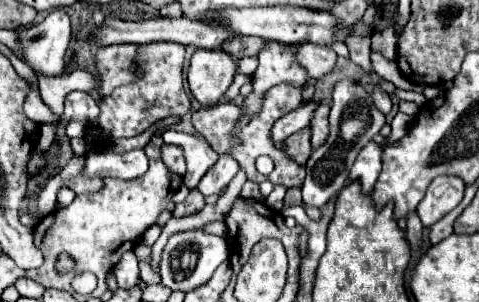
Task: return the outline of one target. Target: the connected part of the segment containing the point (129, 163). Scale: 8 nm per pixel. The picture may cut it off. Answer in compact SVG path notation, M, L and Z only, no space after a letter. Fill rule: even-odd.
M91 150L83 176L87 178L121 178L131 180L147 172L147 156L143 150L115 154L111 150Z

